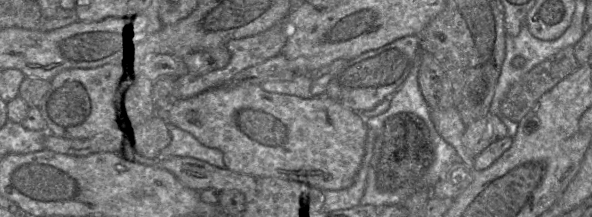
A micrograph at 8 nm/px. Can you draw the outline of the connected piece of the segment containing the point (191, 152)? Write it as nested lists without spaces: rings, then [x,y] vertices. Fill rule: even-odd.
[[[169,124],[172,137],[170,145],[161,152],[161,159],[173,157],[188,157],[206,162],[217,168],[224,169],[224,155],[215,148],[209,148],[200,143],[190,133]]]

